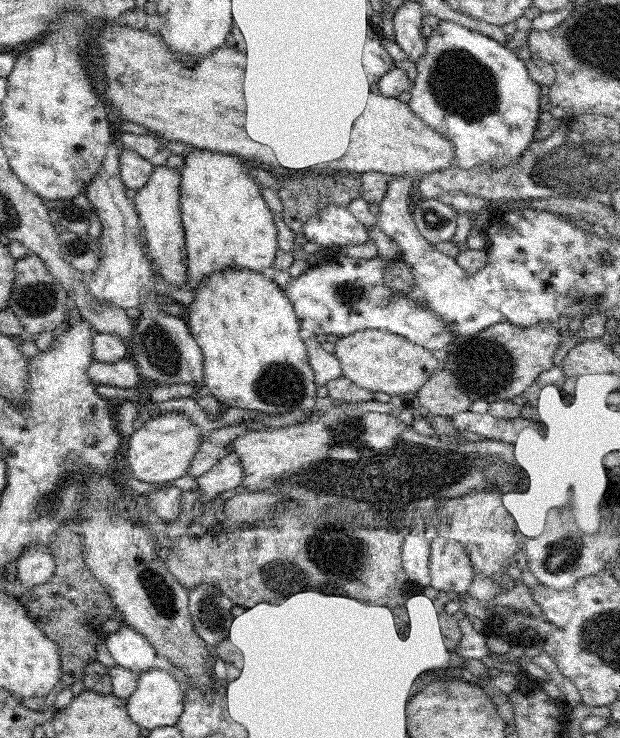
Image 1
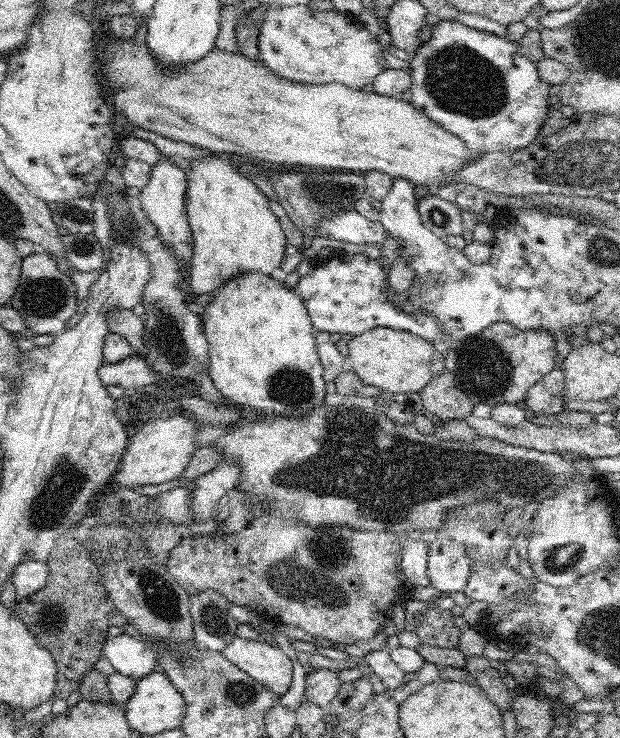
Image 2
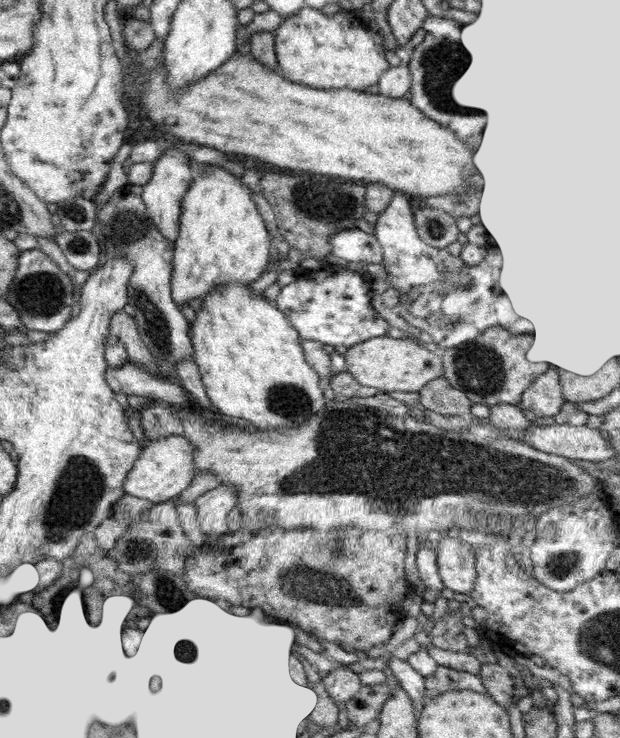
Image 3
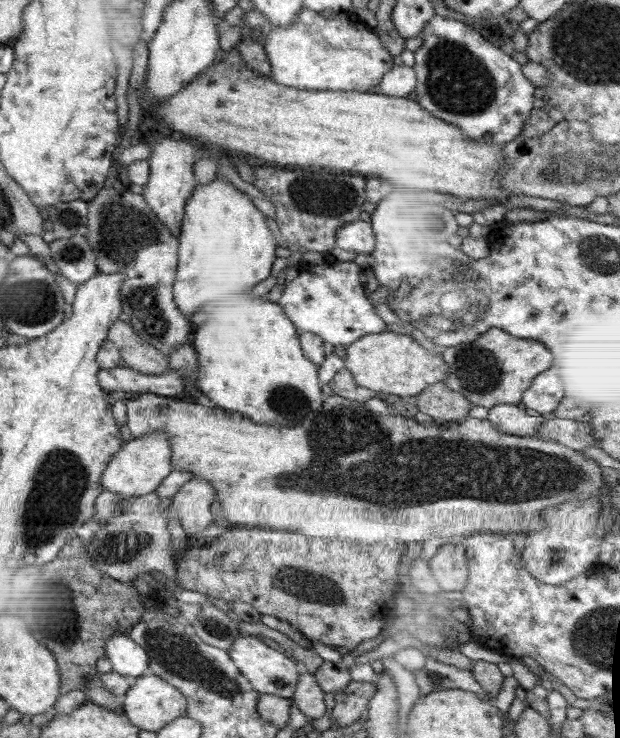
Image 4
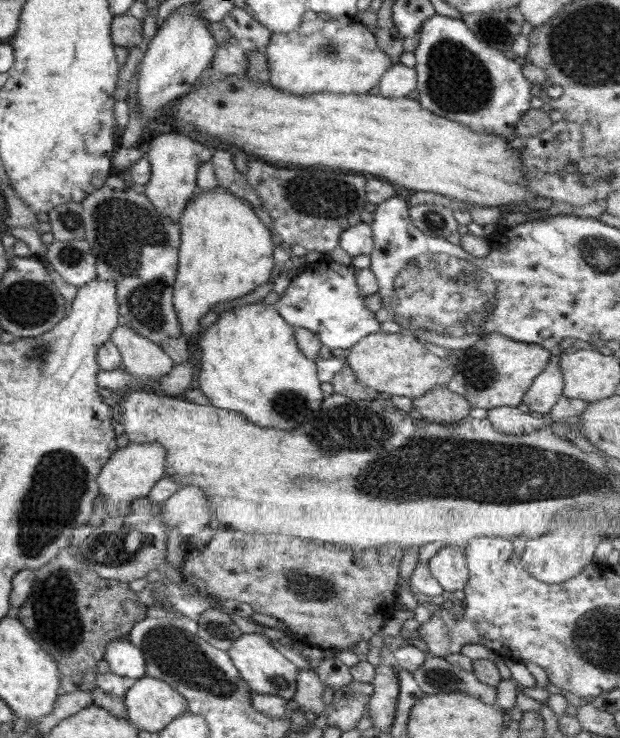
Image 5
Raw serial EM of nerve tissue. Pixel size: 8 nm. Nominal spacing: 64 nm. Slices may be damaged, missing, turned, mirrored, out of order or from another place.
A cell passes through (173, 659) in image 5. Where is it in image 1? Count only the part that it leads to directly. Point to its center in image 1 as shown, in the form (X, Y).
(222, 731)

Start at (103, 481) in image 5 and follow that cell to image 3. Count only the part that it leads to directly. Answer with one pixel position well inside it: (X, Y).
(167, 467)

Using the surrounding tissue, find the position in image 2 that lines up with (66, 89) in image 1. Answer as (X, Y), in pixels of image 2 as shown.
(59, 96)

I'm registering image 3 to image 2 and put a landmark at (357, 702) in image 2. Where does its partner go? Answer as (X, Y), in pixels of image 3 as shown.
(376, 706)

